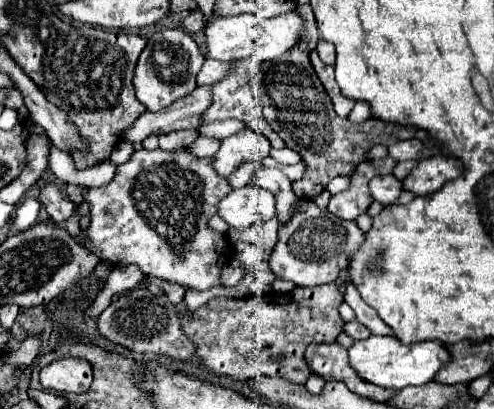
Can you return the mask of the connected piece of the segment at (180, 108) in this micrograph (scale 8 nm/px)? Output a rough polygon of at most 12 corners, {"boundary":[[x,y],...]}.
{"boundary":[[197,87],[171,107],[145,111],[123,141],[199,129],[211,87]]}

